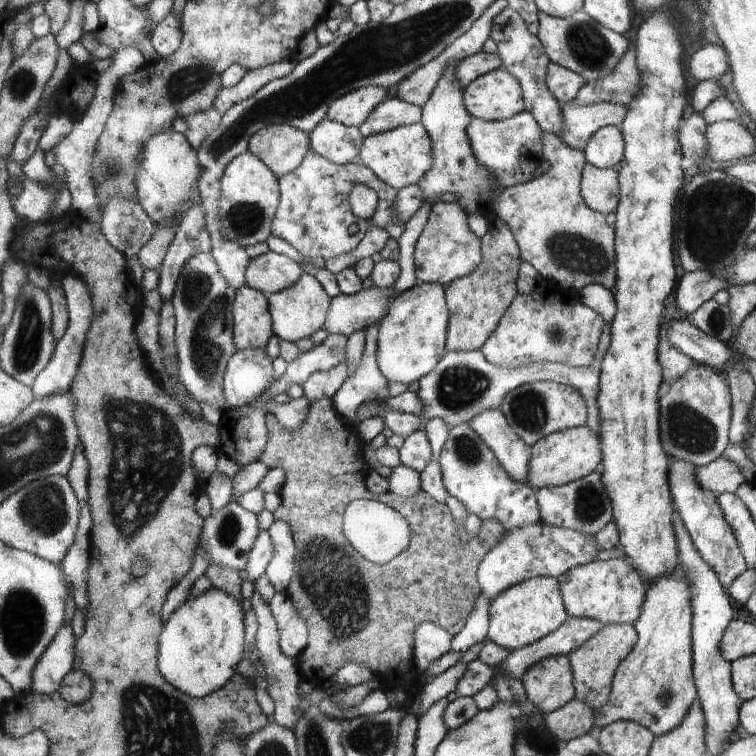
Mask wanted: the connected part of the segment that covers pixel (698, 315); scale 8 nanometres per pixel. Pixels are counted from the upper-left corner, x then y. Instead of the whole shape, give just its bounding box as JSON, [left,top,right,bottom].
[687,299,732,343]

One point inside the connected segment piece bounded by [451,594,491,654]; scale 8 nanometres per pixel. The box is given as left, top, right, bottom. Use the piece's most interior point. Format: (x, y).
(476, 630)

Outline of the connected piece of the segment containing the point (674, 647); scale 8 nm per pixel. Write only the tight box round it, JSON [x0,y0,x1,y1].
[593,556,697,736]

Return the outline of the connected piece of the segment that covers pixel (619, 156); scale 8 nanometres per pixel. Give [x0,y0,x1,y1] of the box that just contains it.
[584,125,625,169]

